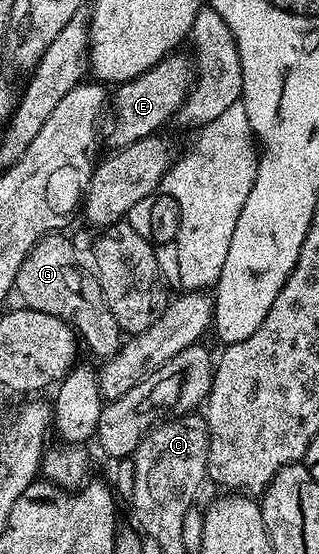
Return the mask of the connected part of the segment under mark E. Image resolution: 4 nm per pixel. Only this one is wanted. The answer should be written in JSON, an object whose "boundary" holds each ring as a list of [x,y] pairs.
{"boundary":[[[176,51],[167,54],[165,59],[161,59],[153,67],[149,67],[149,71],[145,71],[141,75],[137,75],[131,81],[124,81],[118,86],[119,89],[113,93],[113,109],[115,105],[115,122],[111,125],[111,141],[112,146],[122,147],[137,143],[137,139],[145,139],[146,137],[156,136],[160,132],[159,129],[167,120],[178,112],[183,105],[183,100],[187,98],[193,84],[193,61],[190,56],[187,57],[183,51]]]}

